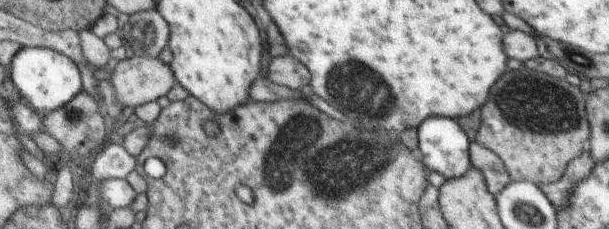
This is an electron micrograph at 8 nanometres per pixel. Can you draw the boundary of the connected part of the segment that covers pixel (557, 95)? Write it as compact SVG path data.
M523 67L510 70L508 75L504 75L504 79L500 79L500 83L496 83L496 87L492 87L490 93L492 95L482 107L484 111L480 110L480 123L475 141L500 158L512 182L522 180L535 186L558 182L565 174L568 163L589 149L584 94L578 87L568 84L565 79L553 78Z

